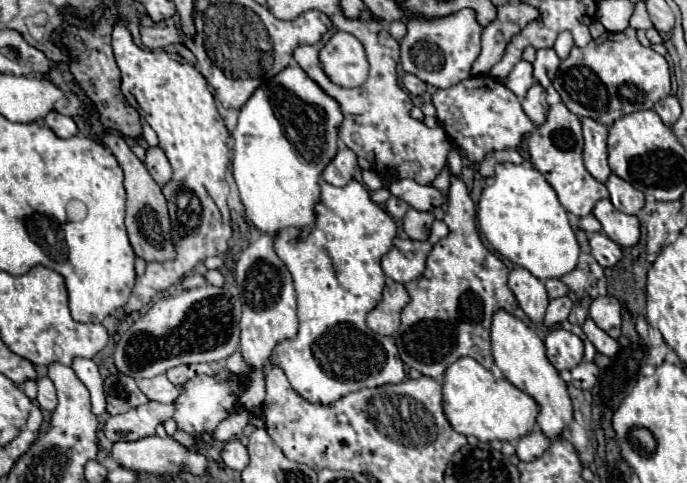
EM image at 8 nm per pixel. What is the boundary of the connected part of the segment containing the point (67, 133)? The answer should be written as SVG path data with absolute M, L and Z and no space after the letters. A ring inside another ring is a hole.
M51 111L49 115L45 115L45 119L43 119L59 137L73 137L75 133L77 133L77 125L75 125L75 121L71 119L71 117L67 117L67 115L61 115L61 113L57 113L57 111Z

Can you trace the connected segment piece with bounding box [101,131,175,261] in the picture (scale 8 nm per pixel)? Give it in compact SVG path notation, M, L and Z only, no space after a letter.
M105 131L101 135L101 141L105 147L111 149L115 159L119 161L123 173L125 173L125 189L127 189L127 233L129 241L135 249L137 257L143 257L145 261L167 261L173 259L173 243L171 243L171 221L167 213L167 201L161 193L161 187L155 183L155 179L149 175L143 161L135 157L135 153L129 149L125 139L119 133Z

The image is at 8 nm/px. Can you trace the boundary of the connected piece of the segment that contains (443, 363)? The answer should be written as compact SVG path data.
M451 177L449 197L451 205L447 205L443 219L449 227L449 235L433 245L423 277L405 285L411 301L401 313L401 325L395 335L401 361L433 379L443 377L445 369L465 355L479 361L485 369L491 369L493 355L489 345L489 327L491 315L495 315L497 309L505 309L523 323L529 323L507 287L509 269L483 245L479 237L475 205L463 179Z

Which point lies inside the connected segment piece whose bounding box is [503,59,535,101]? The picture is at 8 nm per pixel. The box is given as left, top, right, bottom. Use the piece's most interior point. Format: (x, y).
(520, 79)

